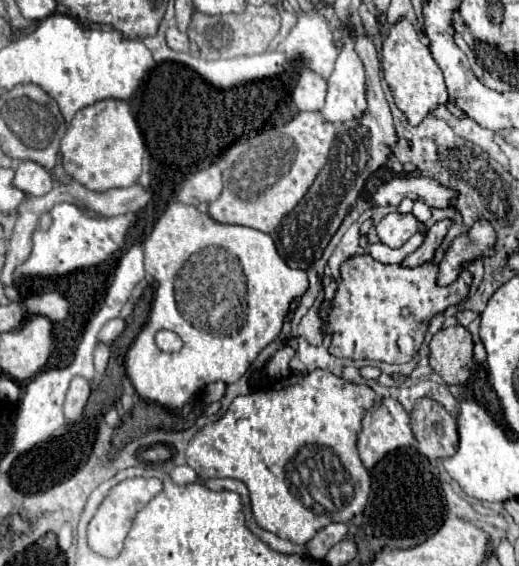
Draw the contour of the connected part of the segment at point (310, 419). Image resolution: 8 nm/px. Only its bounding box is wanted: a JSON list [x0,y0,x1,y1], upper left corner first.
[187,370,377,546]

